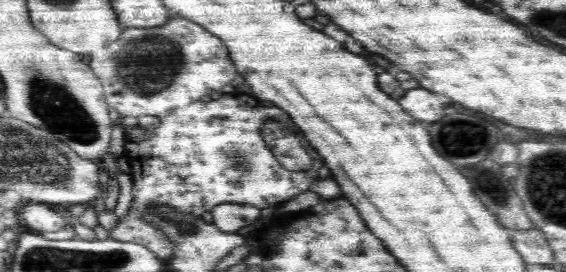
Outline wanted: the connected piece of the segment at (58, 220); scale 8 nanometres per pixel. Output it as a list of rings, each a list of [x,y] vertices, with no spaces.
[[[27,204],[23,208],[17,210],[21,222],[21,226],[31,226],[34,232],[58,232],[68,224],[67,220],[63,220],[63,217],[58,216],[47,206],[47,204]]]

